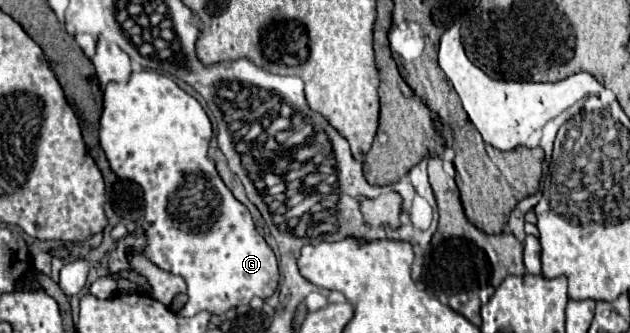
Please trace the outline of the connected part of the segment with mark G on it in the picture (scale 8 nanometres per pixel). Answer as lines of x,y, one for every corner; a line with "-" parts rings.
153,70
133,72
127,84
111,82
105,88
99,140
111,164
111,170
119,178
133,180
143,190
143,230
147,236
147,246
141,254
157,268
181,276
187,284
189,300
179,314
195,316
201,310
223,314
241,304
249,304
253,296
267,300
275,292
279,280
275,254
265,238
255,230
247,206
243,206
231,194
231,190
219,178
215,162
211,162
211,158
207,156
211,122
203,106
193,96
181,90
165,74

